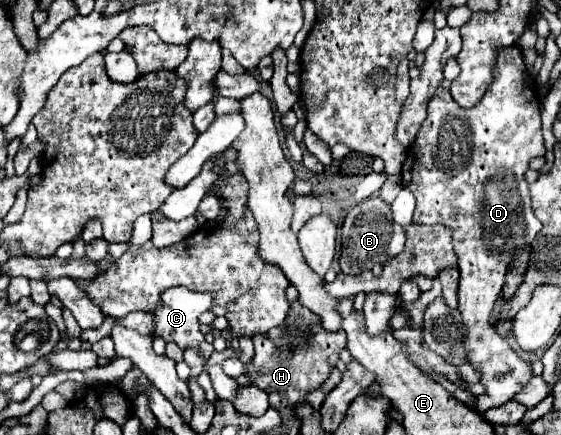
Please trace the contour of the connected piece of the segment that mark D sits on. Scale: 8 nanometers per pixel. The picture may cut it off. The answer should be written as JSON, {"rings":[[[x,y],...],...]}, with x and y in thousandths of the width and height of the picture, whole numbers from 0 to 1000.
{"rings":[[[904,106],[893,110],[893,129],[882,133],[882,161],[879,161],[879,189],[843,248],[818,248],[818,239],[804,225],[804,211],[786,202],[772,216],[761,271],[754,276],[754,290],[747,294],[747,308],[740,317],[740,336],[725,345],[725,368],[718,372],[718,400],[715,423],[718,432],[733,437],[743,455],[743,478],[736,510],[754,520],[797,520],[807,533],[807,556],[822,561],[822,579],[815,584],[815,616],[818,616],[818,717],[832,749],[832,777],[829,777],[829,828],[847,846],[854,860],[854,883],[861,883],[865,901],[850,910],[847,943],[854,952],[865,952],[875,938],[886,938],[907,920],[939,883],[947,869],[947,841],[932,832],[907,795],[904,782],[886,772],[879,740],[872,736],[875,713],[882,708],[882,694],[893,676],[897,644],[904,611],[914,593],[922,593],[957,533],[964,529],[964,510],[954,501],[947,483],[947,455],[943,432],[936,414],[936,395],[943,386],[943,368],[954,359],[971,359],[968,313],[964,313],[964,253],[961,253],[961,225],[950,207],[947,221],[947,179],[932,147],[929,110]]]}

